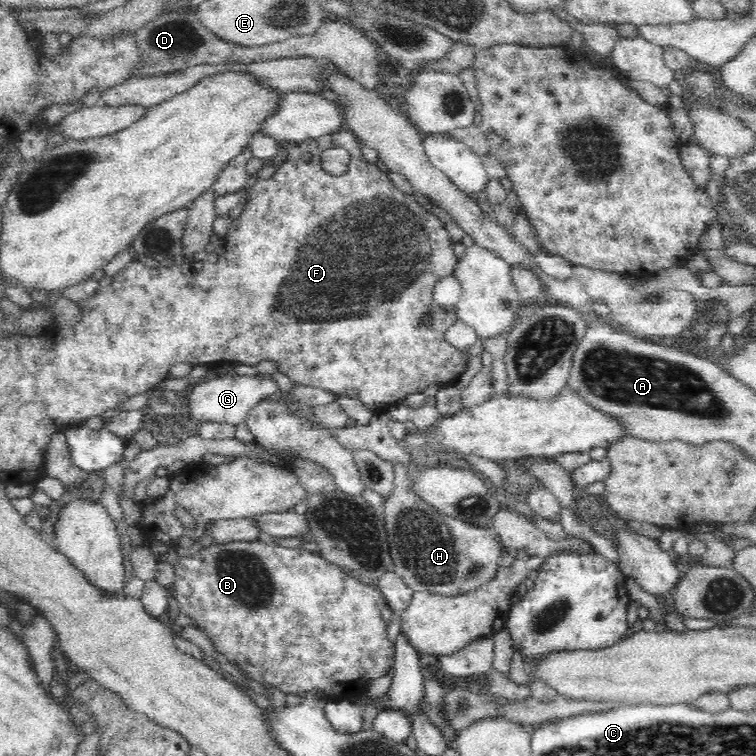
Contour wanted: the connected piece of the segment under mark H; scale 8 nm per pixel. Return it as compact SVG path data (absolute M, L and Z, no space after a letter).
M398 464L398 466L393 466L395 475L395 486L393 488L392 494L384 499L385 507L385 529L388 534L388 544L390 544L390 552L392 552L392 560L394 560L394 572L409 586L413 592L428 591L434 594L441 594L446 596L458 596L469 593L478 587L485 585L490 582L491 578L494 578L496 571L498 570L498 562L500 562L500 553L504 549L504 546L500 543L499 538L496 536L493 528L481 528L478 526L470 525L469 523L463 522L463 520L452 518L447 514L440 513L434 505L429 505L426 500L422 499L420 495L416 494L416 489L414 489L414 476L405 466Z

